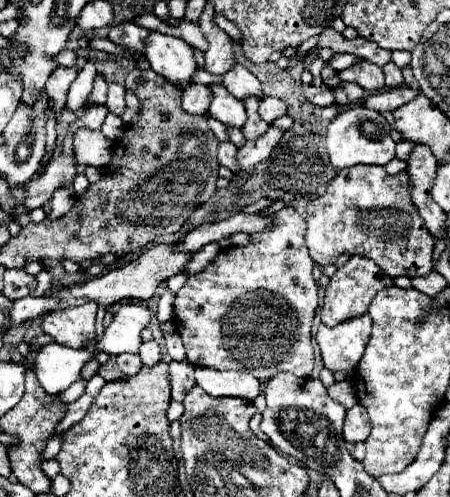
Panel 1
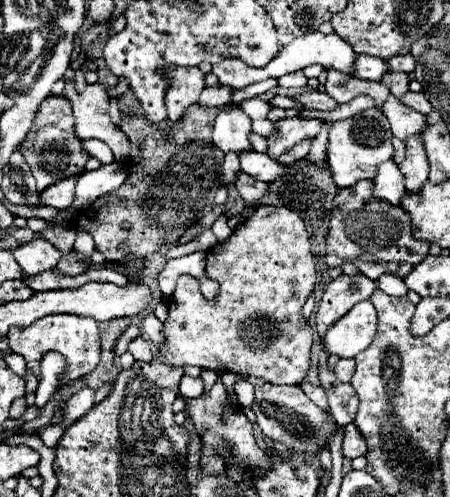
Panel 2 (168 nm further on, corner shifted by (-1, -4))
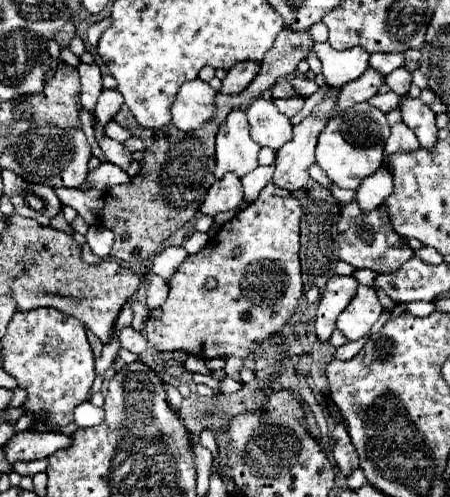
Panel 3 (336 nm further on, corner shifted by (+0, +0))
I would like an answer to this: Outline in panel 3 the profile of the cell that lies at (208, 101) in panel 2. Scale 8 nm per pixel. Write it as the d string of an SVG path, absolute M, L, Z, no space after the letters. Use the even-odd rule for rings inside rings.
M248 61L248 63L236 63L236 67L232 67L226 75L226 79L222 81L222 93L240 93L244 91L254 77L260 73L260 63L256 61Z

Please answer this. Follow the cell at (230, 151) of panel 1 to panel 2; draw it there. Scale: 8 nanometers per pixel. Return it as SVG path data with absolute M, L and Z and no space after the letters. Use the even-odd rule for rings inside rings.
M239 171L237 177L235 177L235 187L237 187L239 195L243 197L243 201L245 201L247 205L253 205L253 201L259 199L259 197L265 193L267 183L261 183L261 181L253 179L253 177L247 175L245 171Z

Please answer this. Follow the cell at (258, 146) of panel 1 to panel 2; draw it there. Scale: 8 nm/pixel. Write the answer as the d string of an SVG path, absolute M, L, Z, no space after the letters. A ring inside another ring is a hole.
M299 117L277 121L275 123L277 133L267 137L267 141L269 141L267 155L277 161L285 151L289 151L293 145L297 145L303 137L315 137L319 133L321 123L323 123L321 119L299 119Z

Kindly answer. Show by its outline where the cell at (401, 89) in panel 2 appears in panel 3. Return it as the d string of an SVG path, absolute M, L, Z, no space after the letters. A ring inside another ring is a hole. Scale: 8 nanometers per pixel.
M400 67L400 69L392 71L392 73L386 77L386 85L388 85L394 93L398 93L400 97L408 93L410 83L412 83L412 73L410 73L410 71L406 71L404 67Z

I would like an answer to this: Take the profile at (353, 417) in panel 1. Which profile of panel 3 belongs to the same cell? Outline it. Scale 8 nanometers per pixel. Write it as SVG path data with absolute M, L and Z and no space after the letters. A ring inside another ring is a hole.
M338 423L334 427L332 441L334 441L332 455L334 455L336 467L342 471L344 477L348 477L352 471L358 469L358 455L356 455L356 449L354 449L354 445L350 441L350 435L348 435L344 423Z

